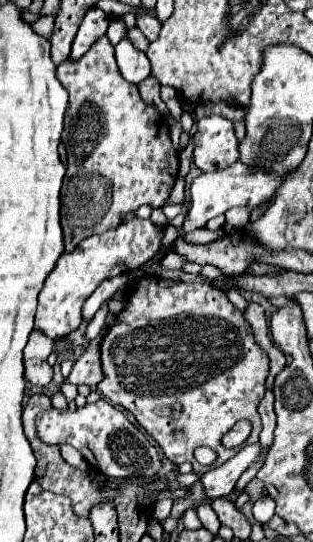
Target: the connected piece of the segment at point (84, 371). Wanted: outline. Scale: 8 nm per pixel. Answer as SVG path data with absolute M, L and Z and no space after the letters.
M104 331L90 341L88 349L78 357L72 373L64 379L64 383L72 383L72 385L98 385L104 379L104 373L100 369L100 353L98 353L98 345L100 345L100 337L104 335Z

